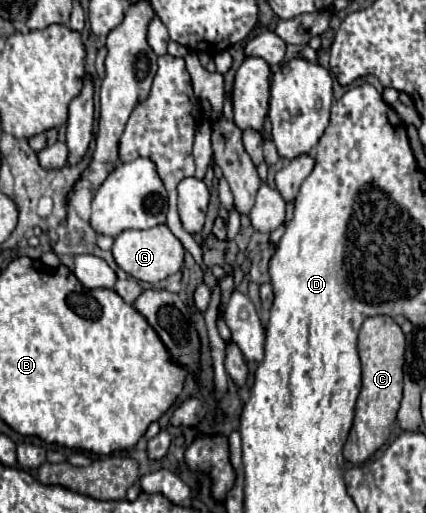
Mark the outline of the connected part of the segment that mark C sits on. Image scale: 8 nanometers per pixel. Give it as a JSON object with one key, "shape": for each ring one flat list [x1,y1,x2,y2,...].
{"shape":[[373,316,363,322,359,332,362,387,355,406,355,422,348,434,347,444,343,446,346,461,363,464,389,440,403,394,403,356,405,336,391,316]]}

